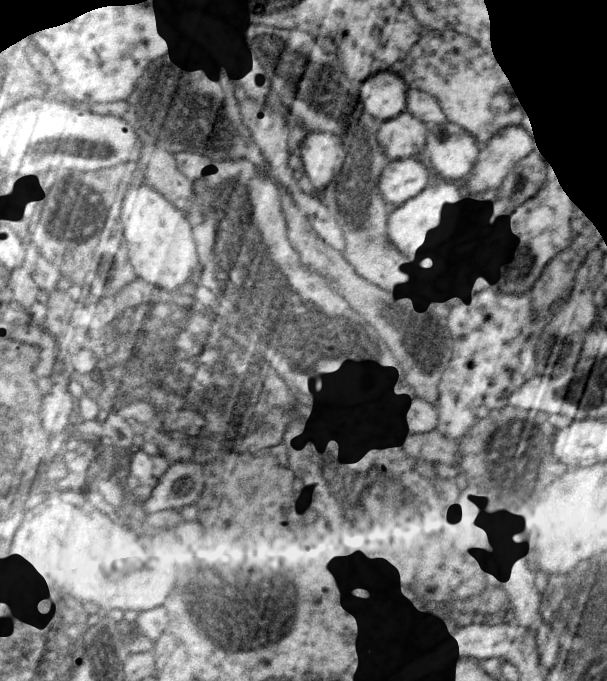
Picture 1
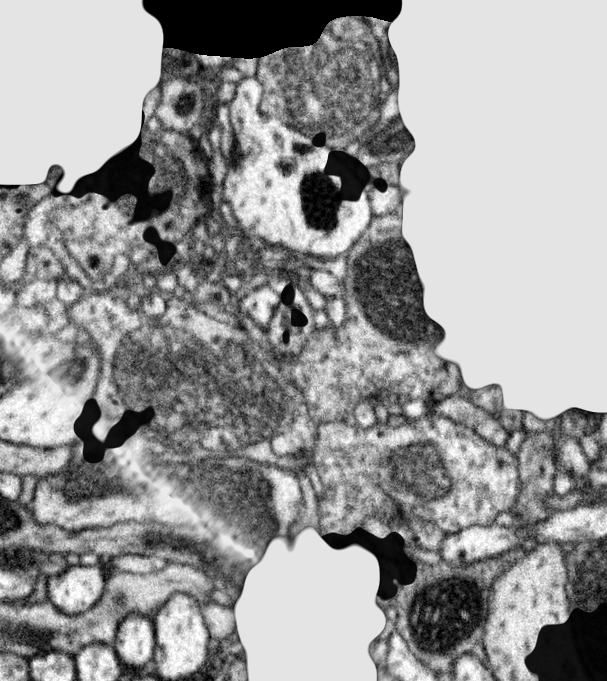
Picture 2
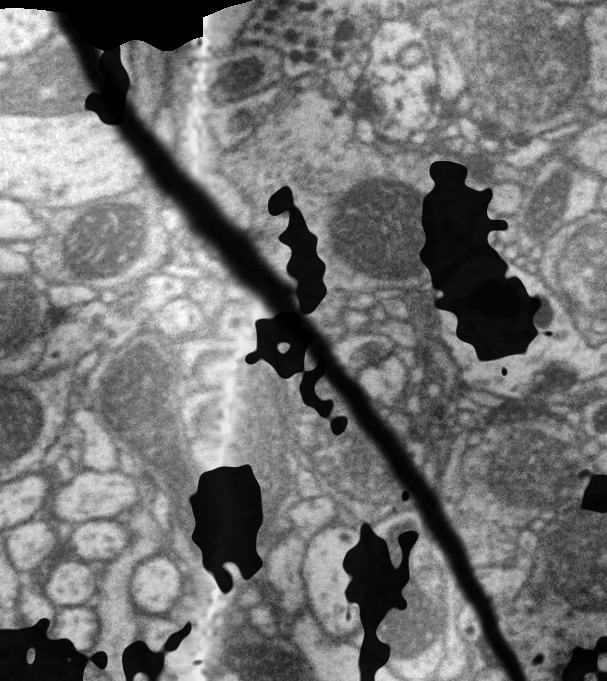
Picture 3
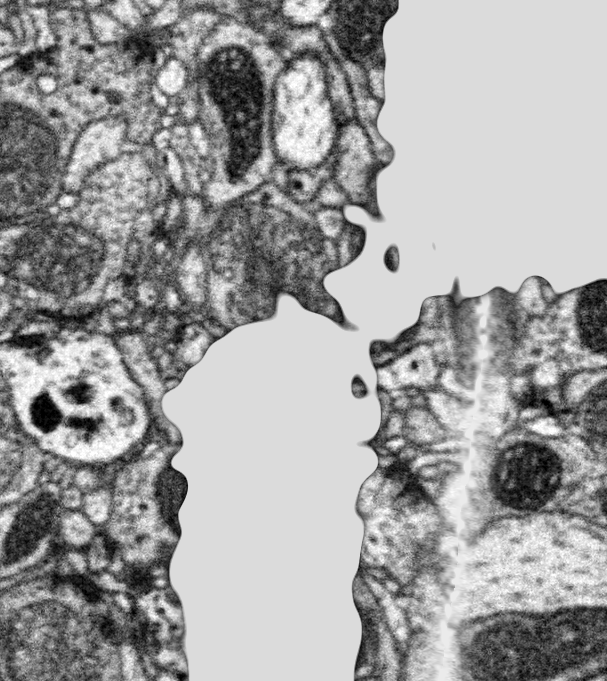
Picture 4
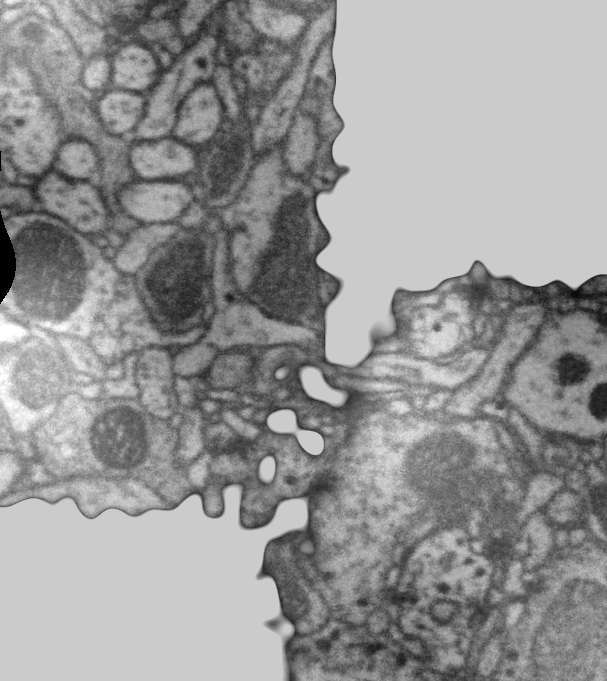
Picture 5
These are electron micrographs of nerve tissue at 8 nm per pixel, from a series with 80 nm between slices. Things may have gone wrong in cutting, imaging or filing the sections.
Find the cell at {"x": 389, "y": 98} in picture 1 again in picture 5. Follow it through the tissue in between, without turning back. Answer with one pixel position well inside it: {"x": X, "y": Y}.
{"x": 135, "y": 69}

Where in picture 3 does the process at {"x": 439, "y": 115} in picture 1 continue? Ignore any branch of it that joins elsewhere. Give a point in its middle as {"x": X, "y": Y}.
{"x": 41, "y": 613}

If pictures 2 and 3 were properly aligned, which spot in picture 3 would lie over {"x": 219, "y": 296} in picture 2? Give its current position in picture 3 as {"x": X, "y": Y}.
{"x": 402, "y": 419}

